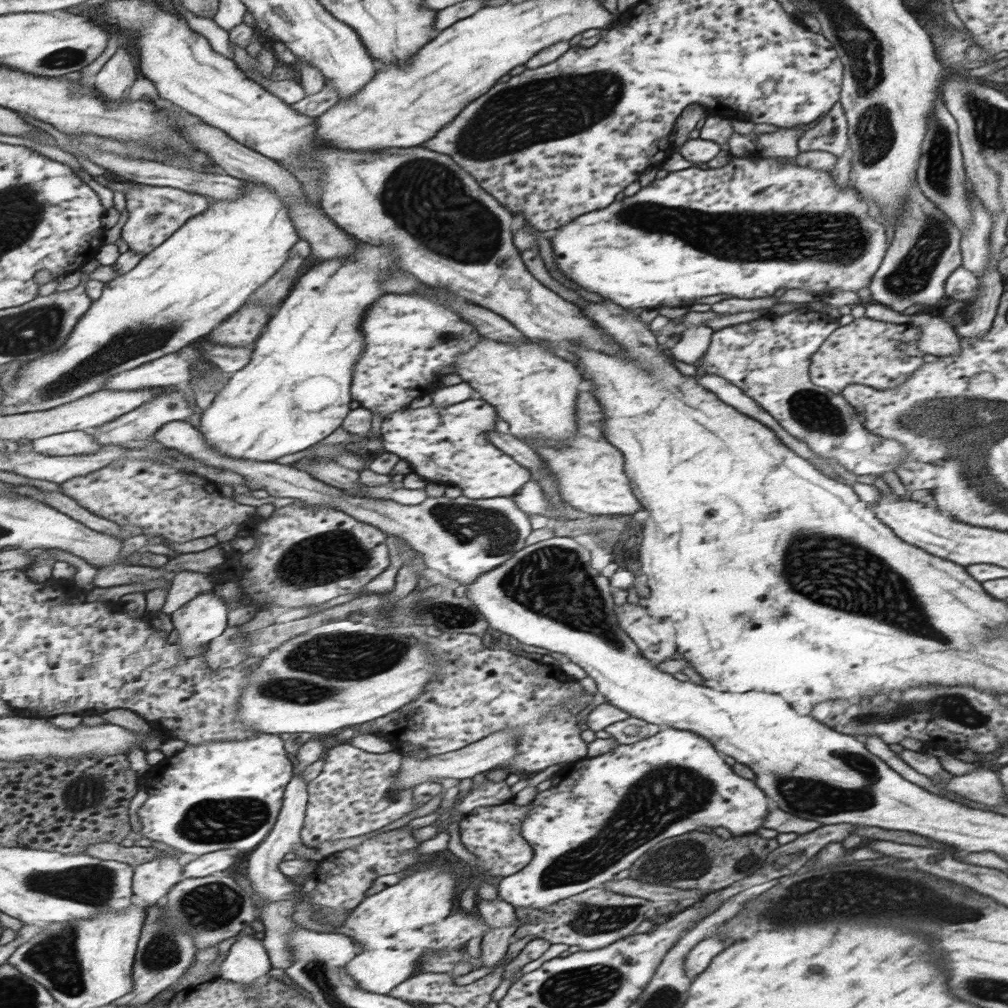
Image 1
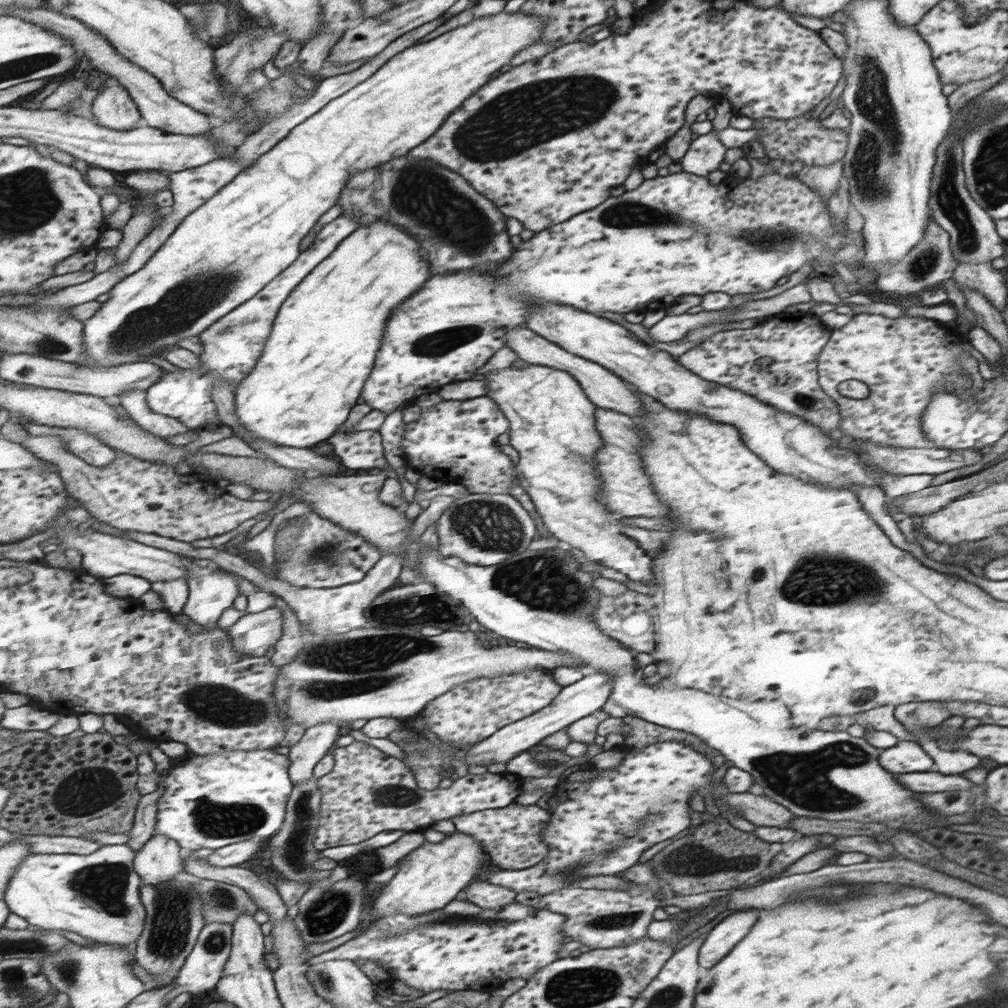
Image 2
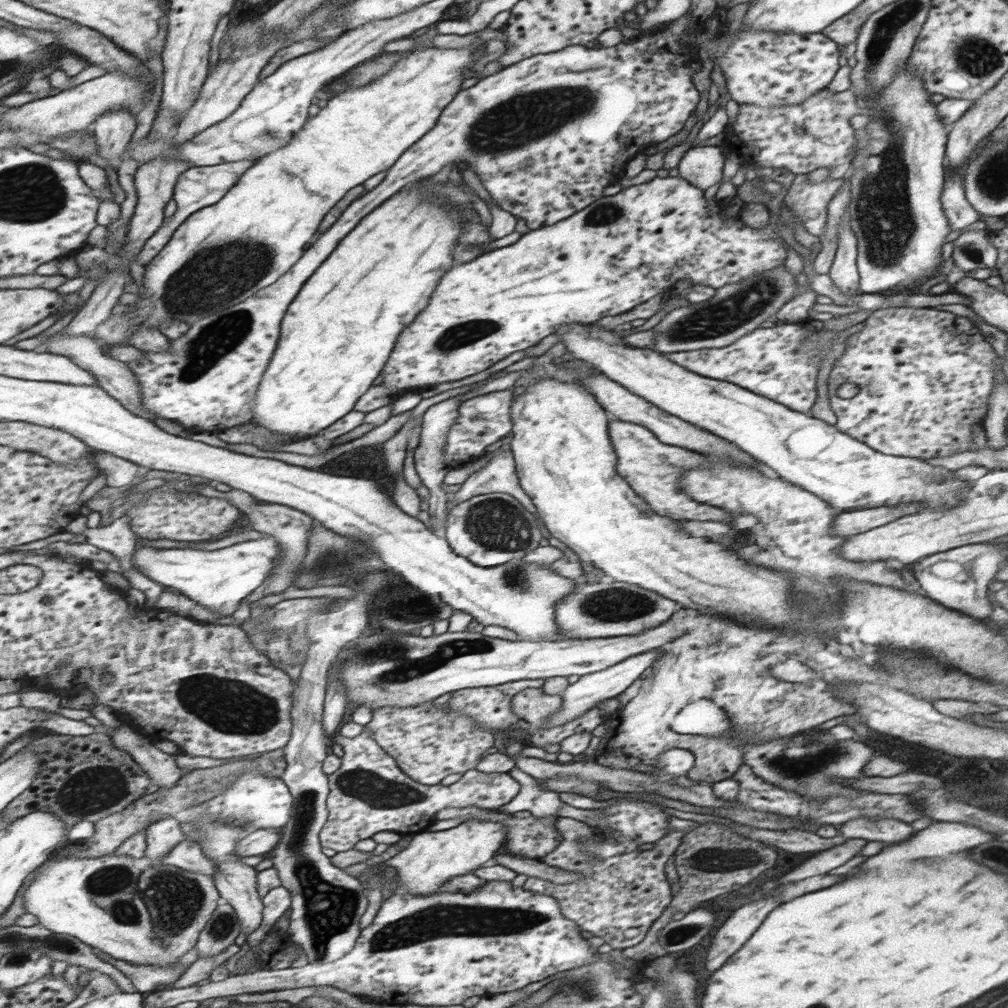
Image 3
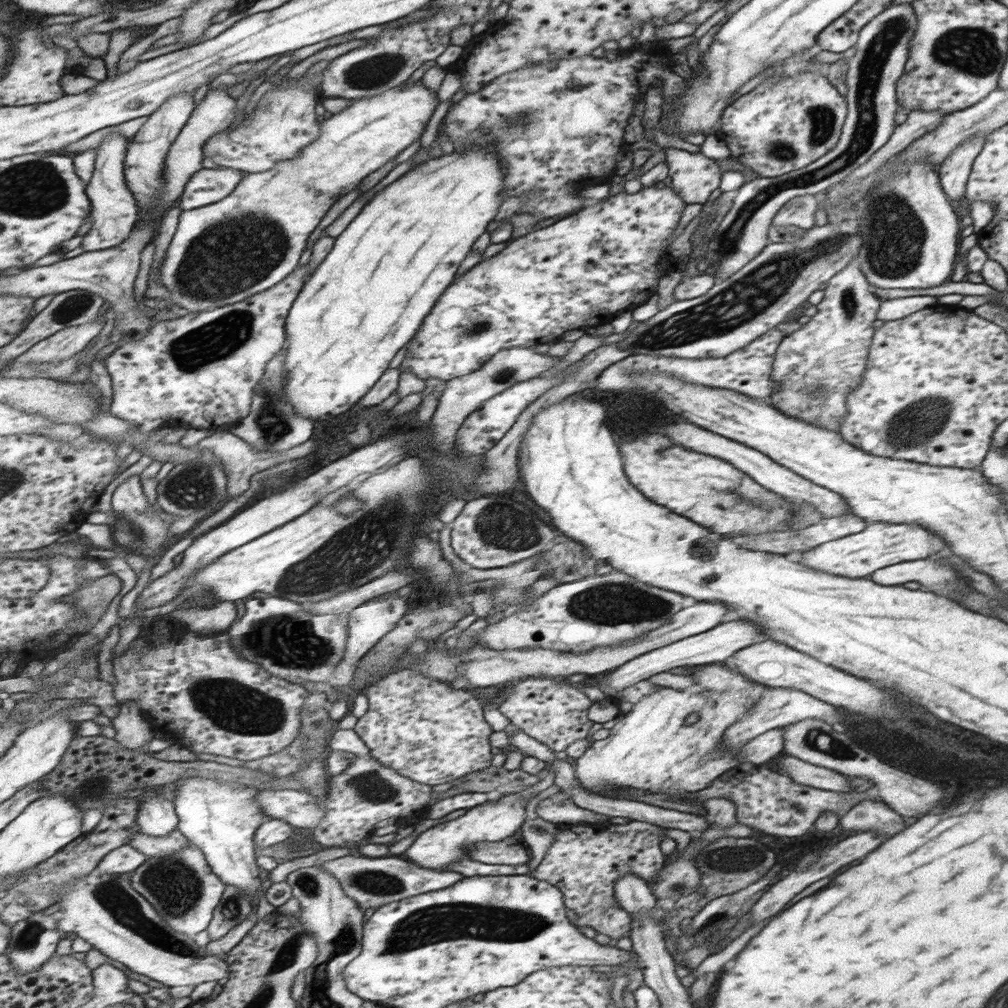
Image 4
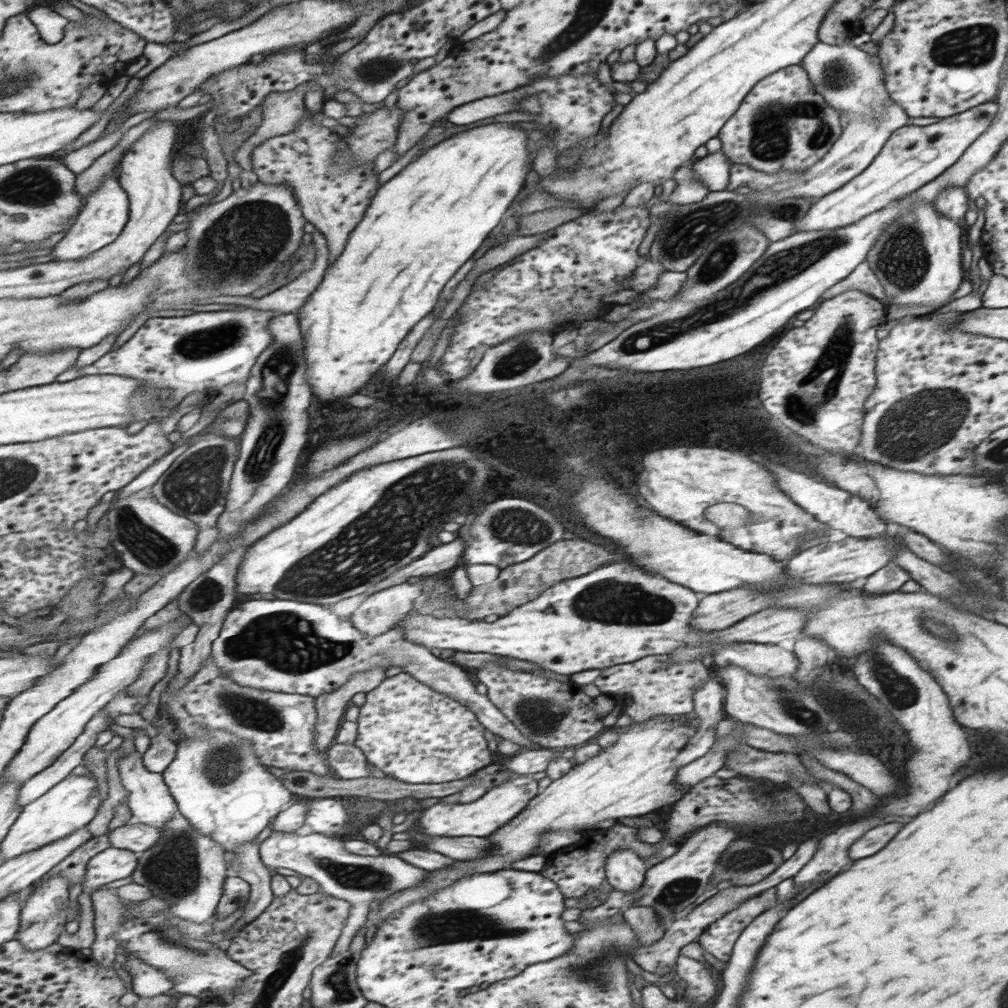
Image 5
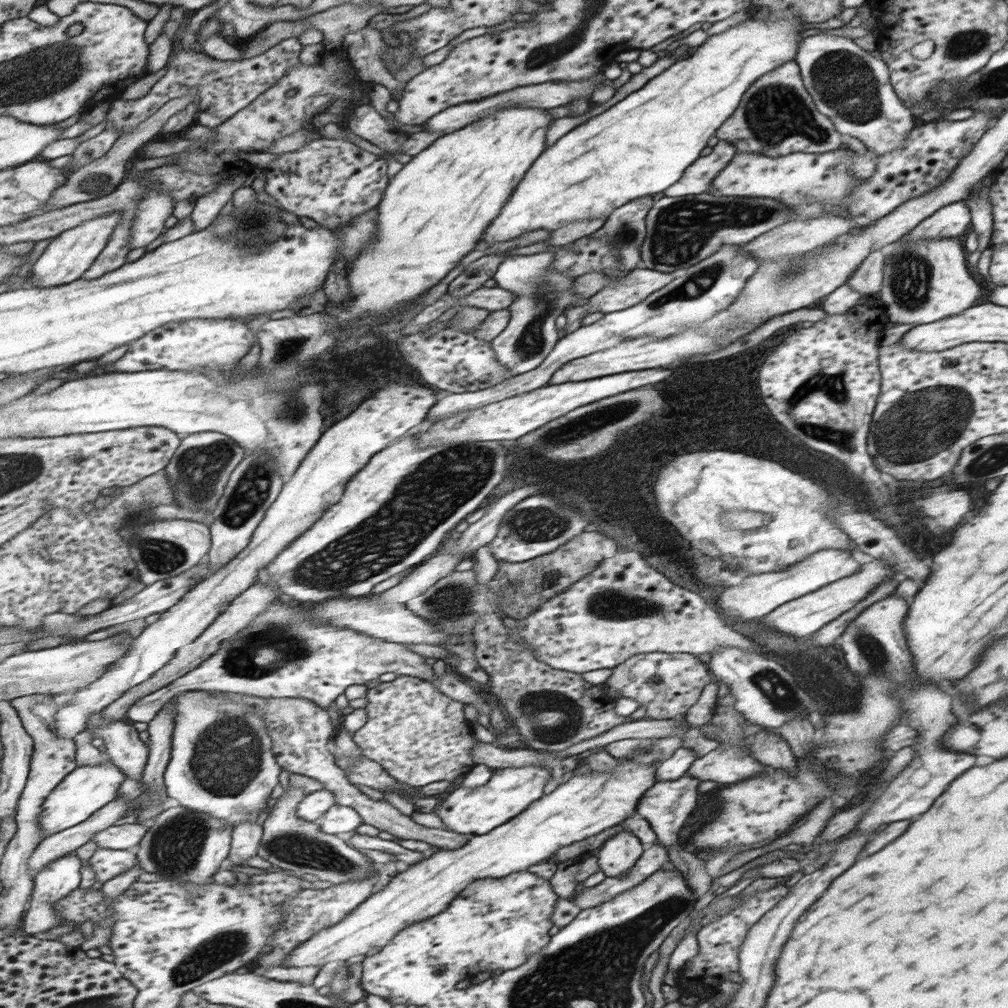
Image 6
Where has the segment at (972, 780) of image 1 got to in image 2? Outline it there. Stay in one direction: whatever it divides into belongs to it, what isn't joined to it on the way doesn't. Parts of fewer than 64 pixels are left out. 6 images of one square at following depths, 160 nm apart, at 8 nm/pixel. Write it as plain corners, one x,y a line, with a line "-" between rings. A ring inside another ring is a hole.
909,772
909,774
897,774
894,778
899,778
903,786
911,792
947,792
947,790
965,790
971,786
969,780
949,774
943,776
939,772

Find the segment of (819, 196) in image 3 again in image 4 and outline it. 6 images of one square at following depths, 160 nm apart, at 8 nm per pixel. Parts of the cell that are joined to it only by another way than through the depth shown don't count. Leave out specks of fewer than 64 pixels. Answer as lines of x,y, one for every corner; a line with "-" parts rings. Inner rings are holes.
811,194
796,196
784,203
772,218
775,226
796,226
810,229
813,227
813,212
815,212
815,198

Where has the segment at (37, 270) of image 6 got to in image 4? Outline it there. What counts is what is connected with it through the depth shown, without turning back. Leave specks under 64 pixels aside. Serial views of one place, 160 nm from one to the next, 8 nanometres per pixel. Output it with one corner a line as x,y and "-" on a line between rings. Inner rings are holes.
109,133
102,140
98,147
98,157
96,162
96,169
92,179
89,183
85,184
86,193
91,199
92,209
90,212
88,223
90,226
86,227
82,237
82,248
87,252
107,250
122,244
127,238
131,236
132,230
138,223
141,217
140,208
136,203
134,194
129,190
128,184
126,183
125,174
125,161
127,151
129,150
130,138
127,138
120,133

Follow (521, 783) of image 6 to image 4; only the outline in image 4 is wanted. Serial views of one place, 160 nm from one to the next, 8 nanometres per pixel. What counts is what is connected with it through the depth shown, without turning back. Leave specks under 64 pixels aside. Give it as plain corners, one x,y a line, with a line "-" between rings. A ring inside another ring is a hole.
543,782
533,784
528,788
516,793
501,795
497,800
484,800
477,806
466,809
464,814
455,820
441,822
439,826
434,826
431,830
426,830
416,838
414,843
406,850
404,857
412,863
417,862
423,868
432,868
435,870
445,870
453,859
466,857
466,850
479,842
497,842
497,840
507,839
511,836
521,824
525,814
525,806
530,796
538,794
543,790

